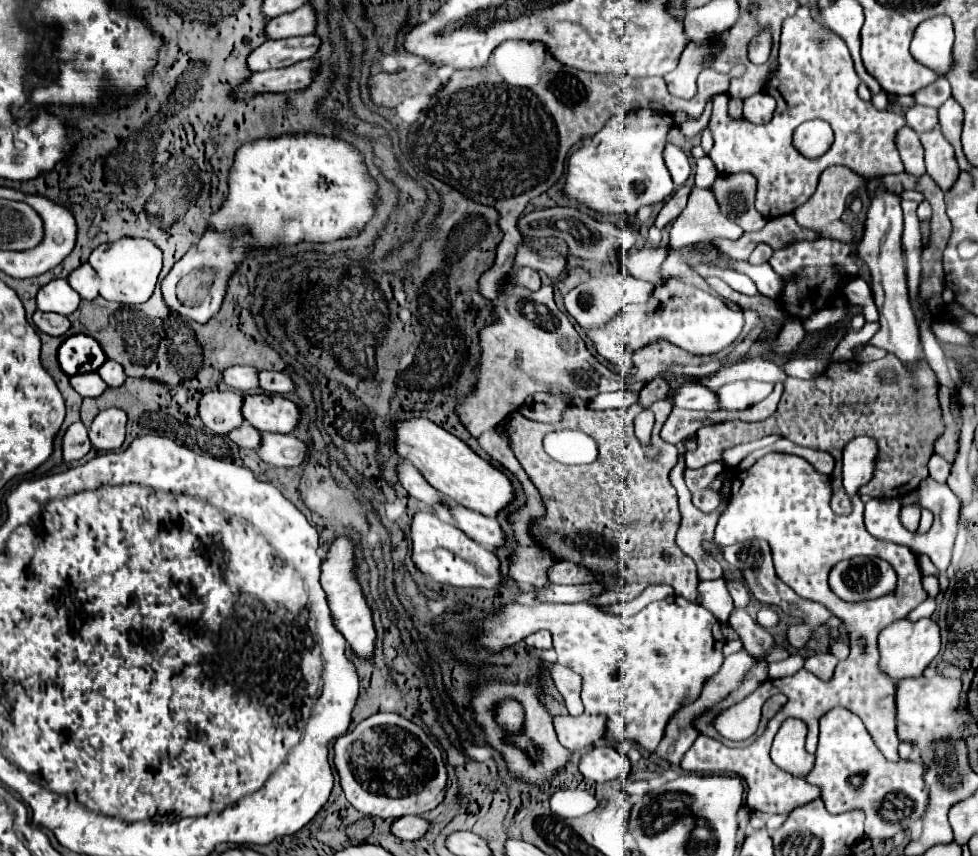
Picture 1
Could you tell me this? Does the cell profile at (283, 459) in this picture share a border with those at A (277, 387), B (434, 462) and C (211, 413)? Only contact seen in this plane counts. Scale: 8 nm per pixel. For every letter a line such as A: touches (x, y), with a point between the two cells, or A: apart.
A: apart
B: apart
C: apart

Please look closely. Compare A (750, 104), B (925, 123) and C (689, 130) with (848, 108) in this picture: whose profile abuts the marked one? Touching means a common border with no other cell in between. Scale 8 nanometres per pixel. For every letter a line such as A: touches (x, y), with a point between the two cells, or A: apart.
A: touches (773, 113)
B: touches (904, 118)
C: touches (711, 113)

